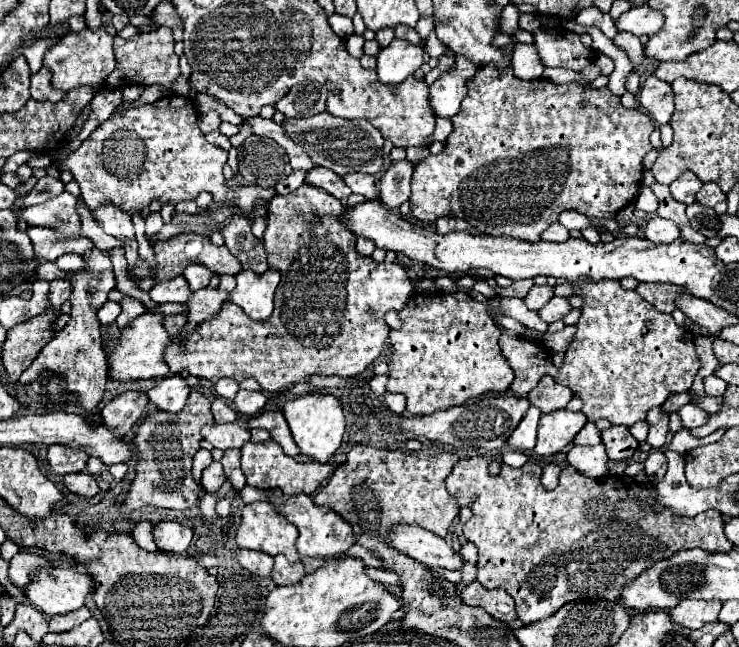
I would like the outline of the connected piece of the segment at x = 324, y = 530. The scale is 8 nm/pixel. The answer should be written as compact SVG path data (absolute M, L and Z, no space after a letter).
M268 491L268 497L272 499L272 505L278 511L282 511L282 515L286 515L286 519L292 521L298 527L300 537L296 541L296 549L298 549L300 557L326 559L326 557L334 557L338 553L348 551L356 543L356 535L352 531L352 525L346 523L330 507L318 507L318 505L314 505L314 501L308 495L290 497L290 499L286 499L286 503L284 503L284 497L282 497L280 491Z

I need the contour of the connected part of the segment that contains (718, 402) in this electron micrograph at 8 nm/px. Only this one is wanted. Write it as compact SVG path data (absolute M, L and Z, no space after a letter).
M704 397L696 405L702 407L706 413L718 413L722 409L722 397Z

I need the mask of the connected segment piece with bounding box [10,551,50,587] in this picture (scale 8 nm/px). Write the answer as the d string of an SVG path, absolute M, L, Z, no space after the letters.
M20 551L10 561L10 579L16 587L26 587L26 581L30 581L30 575L38 571L38 567L50 567L50 563L34 553Z

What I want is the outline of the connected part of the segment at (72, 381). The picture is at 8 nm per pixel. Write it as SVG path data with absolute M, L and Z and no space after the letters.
M90 249L90 251L82 253L82 257L86 259L86 267L80 271L74 271L74 273L62 271L56 263L40 261L38 279L58 277L58 279L70 281L70 285L72 285L70 321L64 325L64 329L58 331L58 335L46 347L42 347L42 351L38 353L34 363L20 375L20 383L30 383L40 373L56 373L58 377L62 377L66 381L66 391L74 395L74 401L78 403L78 407L88 411L86 421L90 425L100 425L102 415L98 411L98 405L102 401L108 377L106 377L106 353L102 351L100 321L98 321L96 313L108 301L108 293L116 287L116 281L114 281L114 271L112 271L112 261L110 261L108 251Z

